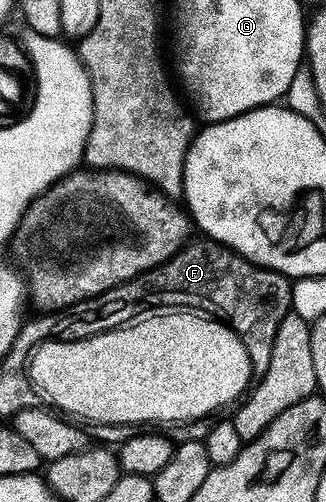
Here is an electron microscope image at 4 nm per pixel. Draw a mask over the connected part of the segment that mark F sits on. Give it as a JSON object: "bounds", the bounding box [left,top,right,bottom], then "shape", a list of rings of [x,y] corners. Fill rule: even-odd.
{"bounds":[55,241,293,379],"shape":[[[189,241],[173,258],[131,278],[129,282],[83,298],[67,312],[56,312],[55,341],[72,342],[76,338],[87,338],[97,327],[109,325],[108,314],[114,313],[116,306],[132,306],[157,294],[160,298],[173,298],[180,305],[177,307],[203,312],[230,327],[242,340],[246,356],[250,356],[253,375],[257,379],[266,376],[270,356],[274,356],[274,336],[278,336],[278,326],[292,310],[293,283],[288,275],[255,266],[249,258],[243,258],[220,242],[200,241],[204,242]]]}

